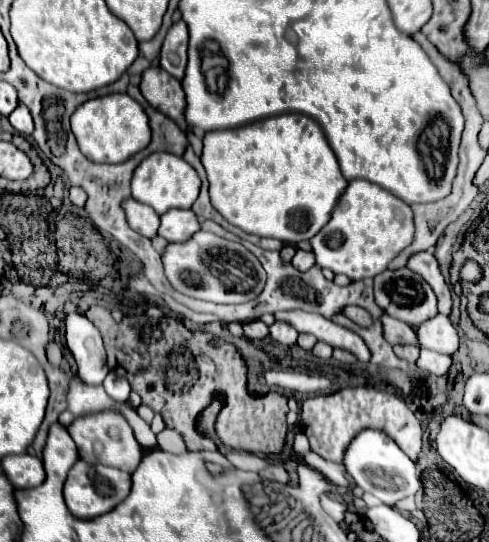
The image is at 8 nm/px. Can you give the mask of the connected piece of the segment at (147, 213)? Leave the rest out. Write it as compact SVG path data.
M132 196L124 200L122 208L126 212L126 220L128 220L128 224L130 224L132 230L140 232L146 238L156 236L158 226L160 226L160 218L158 218L158 214L152 208L148 208L146 204L140 204Z

